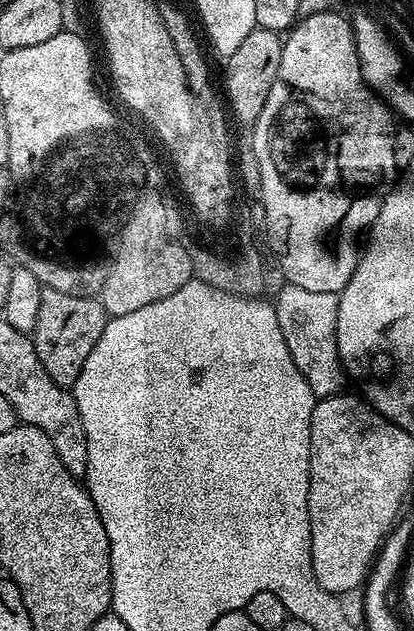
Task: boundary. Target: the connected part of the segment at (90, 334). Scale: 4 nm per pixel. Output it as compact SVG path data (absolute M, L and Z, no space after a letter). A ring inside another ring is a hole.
M44 288L33 340L37 359L58 385L74 386L81 375L81 367L85 367L85 359L89 359L89 351L93 351L97 339L101 339L101 331L108 320L109 314L103 310L102 300Z

